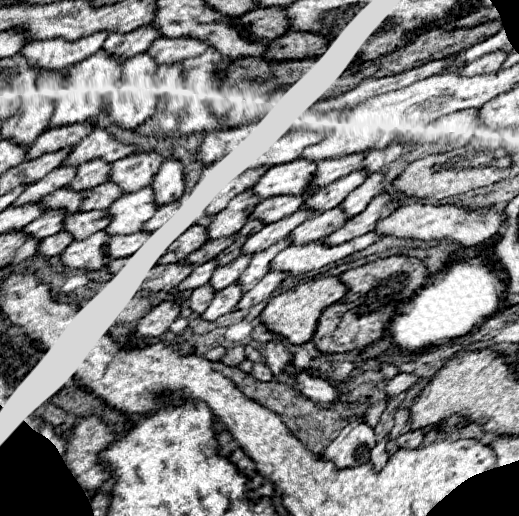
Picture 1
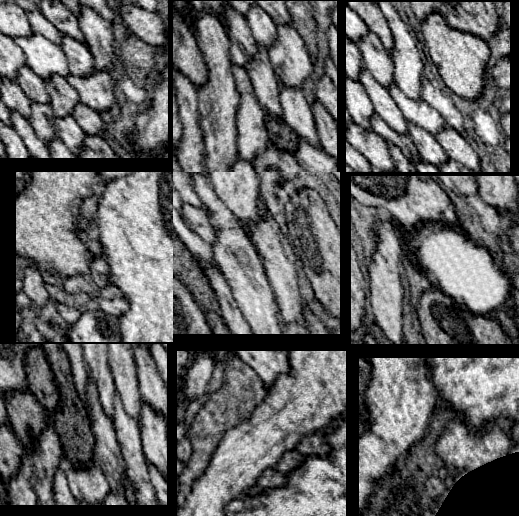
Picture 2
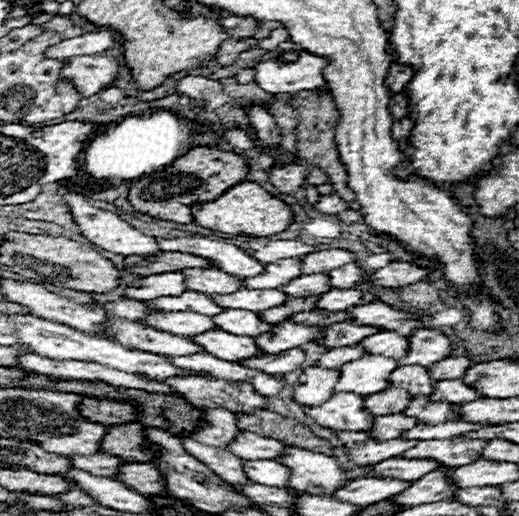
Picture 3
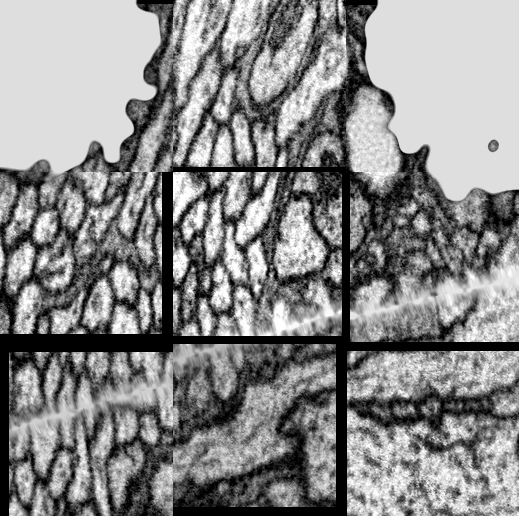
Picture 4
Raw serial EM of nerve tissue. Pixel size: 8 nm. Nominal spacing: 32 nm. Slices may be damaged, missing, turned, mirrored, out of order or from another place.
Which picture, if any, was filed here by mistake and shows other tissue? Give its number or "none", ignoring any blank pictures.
none

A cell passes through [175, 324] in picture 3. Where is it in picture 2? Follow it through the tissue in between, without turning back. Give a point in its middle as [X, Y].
[151, 387]

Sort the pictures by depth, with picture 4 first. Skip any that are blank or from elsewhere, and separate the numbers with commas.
4, 1, 2, 3

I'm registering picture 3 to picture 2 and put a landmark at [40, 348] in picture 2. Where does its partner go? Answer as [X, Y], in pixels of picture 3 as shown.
[76, 397]

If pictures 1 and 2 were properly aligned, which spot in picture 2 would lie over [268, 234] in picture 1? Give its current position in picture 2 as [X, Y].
[384, 104]

